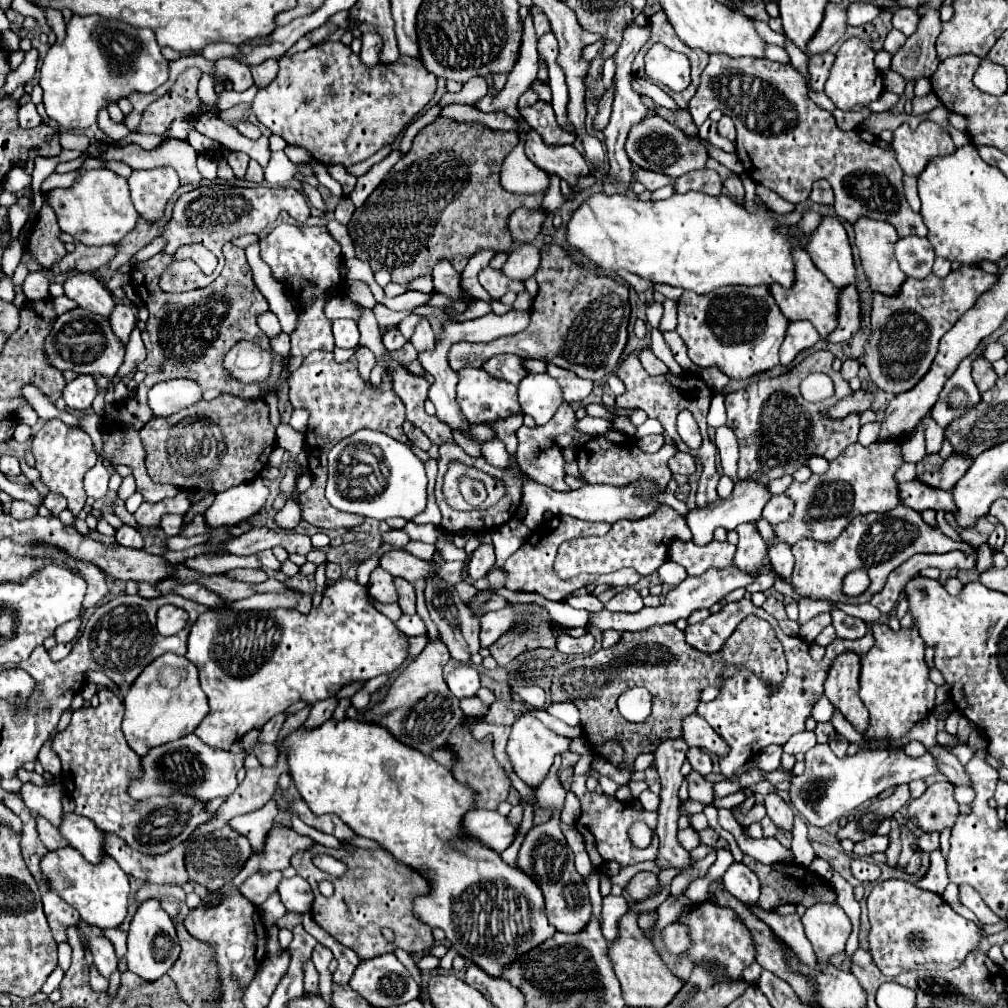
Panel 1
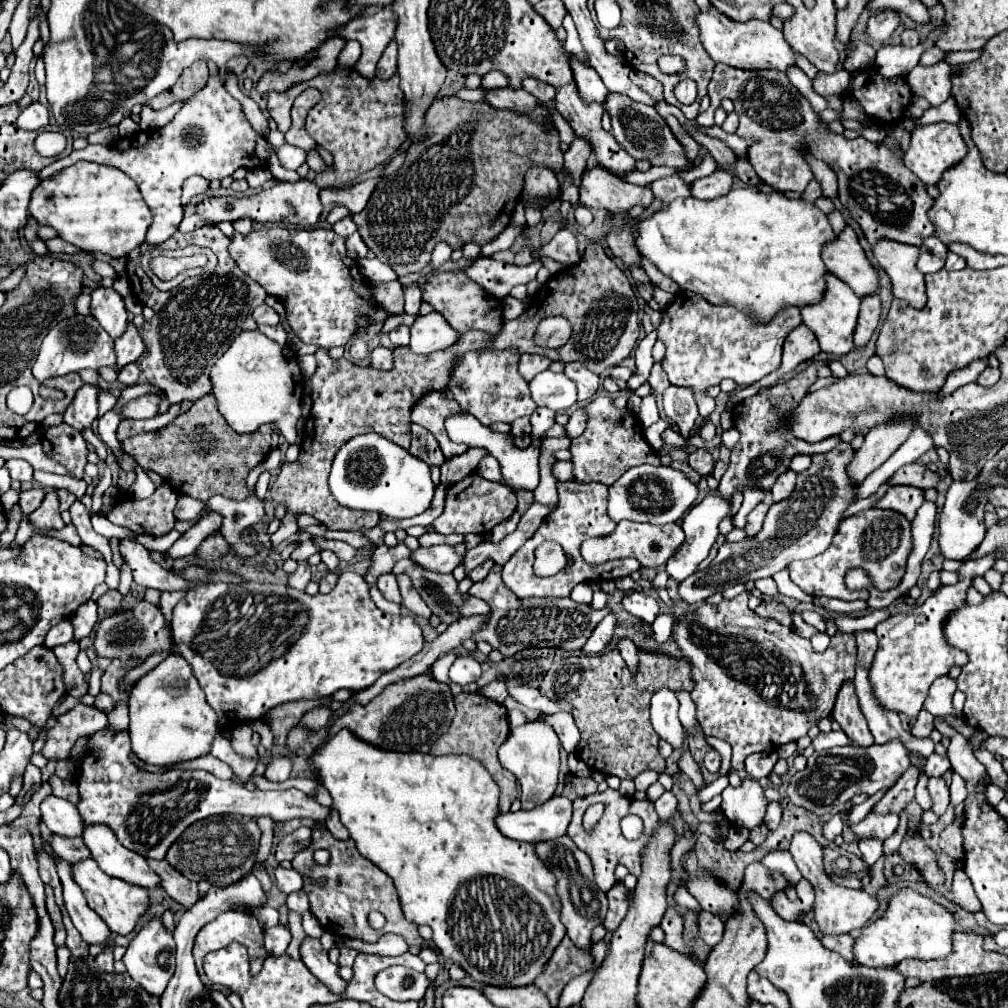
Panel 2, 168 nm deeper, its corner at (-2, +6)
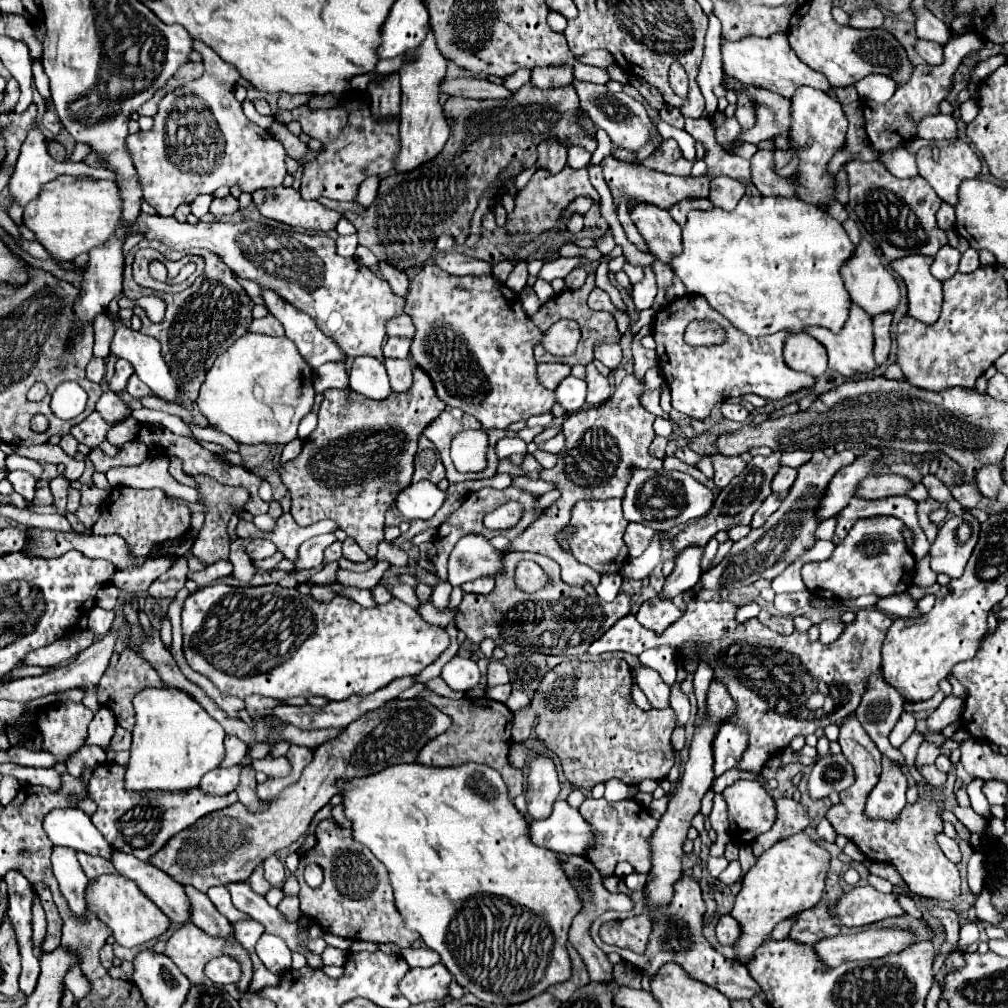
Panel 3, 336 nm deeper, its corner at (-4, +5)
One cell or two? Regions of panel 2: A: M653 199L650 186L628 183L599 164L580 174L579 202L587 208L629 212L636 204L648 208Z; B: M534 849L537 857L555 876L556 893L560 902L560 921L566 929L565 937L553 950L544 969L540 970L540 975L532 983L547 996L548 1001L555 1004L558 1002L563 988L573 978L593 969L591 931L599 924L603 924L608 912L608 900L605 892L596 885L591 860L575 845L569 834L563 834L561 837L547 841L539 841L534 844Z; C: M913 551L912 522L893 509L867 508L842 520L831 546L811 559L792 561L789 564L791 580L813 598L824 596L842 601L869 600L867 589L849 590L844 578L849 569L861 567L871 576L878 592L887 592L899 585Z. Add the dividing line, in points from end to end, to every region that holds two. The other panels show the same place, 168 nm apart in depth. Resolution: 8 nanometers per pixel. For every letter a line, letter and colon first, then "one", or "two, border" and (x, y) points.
A: one
B: two, border (566, 933), (578, 946), (590, 947)
C: one

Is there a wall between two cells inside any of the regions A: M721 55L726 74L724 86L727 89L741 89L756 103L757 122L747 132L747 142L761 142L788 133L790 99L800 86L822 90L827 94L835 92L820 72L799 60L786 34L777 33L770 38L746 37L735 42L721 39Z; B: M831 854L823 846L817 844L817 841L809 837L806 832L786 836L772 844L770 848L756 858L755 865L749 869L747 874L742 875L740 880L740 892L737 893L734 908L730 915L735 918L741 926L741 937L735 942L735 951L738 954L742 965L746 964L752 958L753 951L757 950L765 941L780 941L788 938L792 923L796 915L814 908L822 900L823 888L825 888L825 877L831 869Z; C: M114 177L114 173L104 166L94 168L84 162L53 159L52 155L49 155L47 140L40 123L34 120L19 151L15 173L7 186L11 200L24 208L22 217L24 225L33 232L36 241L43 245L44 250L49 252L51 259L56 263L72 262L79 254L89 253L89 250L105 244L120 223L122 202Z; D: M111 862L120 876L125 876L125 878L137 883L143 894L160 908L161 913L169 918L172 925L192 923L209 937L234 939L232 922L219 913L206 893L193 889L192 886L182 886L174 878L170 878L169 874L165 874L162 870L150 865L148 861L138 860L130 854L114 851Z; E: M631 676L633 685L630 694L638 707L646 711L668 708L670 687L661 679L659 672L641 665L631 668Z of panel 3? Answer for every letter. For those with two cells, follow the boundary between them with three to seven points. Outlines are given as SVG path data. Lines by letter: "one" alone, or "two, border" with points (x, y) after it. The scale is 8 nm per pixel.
A: two, border (726, 78), (730, 76), (744, 85), (770, 89), (789, 99)
B: two, border (795, 915), (779, 921), (768, 934), (767, 940)
C: two, border (113, 179), (94, 179), (87, 175), (59, 174), (51, 181), (48, 181), (24, 207)
D: two, border (184, 886), (184, 893), (190, 902), (191, 922)
E: two, border (633, 685), (635, 684), (640, 689), (654, 707)

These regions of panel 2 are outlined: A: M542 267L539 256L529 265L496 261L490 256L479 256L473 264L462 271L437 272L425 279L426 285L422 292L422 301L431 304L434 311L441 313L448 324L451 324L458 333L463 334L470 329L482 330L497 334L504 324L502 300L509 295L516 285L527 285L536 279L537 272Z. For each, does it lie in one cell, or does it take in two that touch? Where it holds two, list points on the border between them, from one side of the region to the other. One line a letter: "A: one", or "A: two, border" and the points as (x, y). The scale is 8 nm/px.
A: two, border (464, 273), (491, 296), (501, 300)

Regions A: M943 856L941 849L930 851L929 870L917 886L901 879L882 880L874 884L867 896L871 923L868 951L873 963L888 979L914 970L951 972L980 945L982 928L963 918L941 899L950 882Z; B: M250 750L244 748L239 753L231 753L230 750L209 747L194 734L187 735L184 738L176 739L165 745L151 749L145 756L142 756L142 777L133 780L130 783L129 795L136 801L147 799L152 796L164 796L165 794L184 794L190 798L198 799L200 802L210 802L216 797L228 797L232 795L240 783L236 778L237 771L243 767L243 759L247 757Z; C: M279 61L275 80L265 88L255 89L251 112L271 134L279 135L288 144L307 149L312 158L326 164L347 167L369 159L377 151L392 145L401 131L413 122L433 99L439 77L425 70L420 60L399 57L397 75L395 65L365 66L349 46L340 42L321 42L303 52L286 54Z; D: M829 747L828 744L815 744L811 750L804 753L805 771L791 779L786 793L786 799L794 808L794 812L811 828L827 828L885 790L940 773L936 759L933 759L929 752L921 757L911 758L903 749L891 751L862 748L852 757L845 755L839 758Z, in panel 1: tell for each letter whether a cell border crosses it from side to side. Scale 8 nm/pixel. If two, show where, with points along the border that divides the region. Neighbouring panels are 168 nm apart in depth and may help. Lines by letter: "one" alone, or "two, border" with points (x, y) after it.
A: two, border (917, 886), (936, 892), (940, 896)
B: one
C: one
D: one

